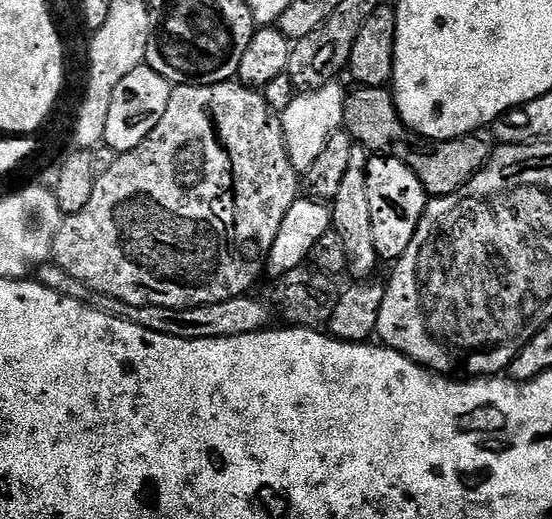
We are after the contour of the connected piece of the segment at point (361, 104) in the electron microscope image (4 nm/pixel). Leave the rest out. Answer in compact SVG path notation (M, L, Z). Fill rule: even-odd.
M357 86L350 89L345 96L343 116L343 128L356 145L364 146L374 155L394 158L407 164L407 168L419 176L425 193L430 196L456 194L485 166L491 153L491 146L481 136L436 142L434 138L423 138L413 133L399 116L392 93L383 86Z

